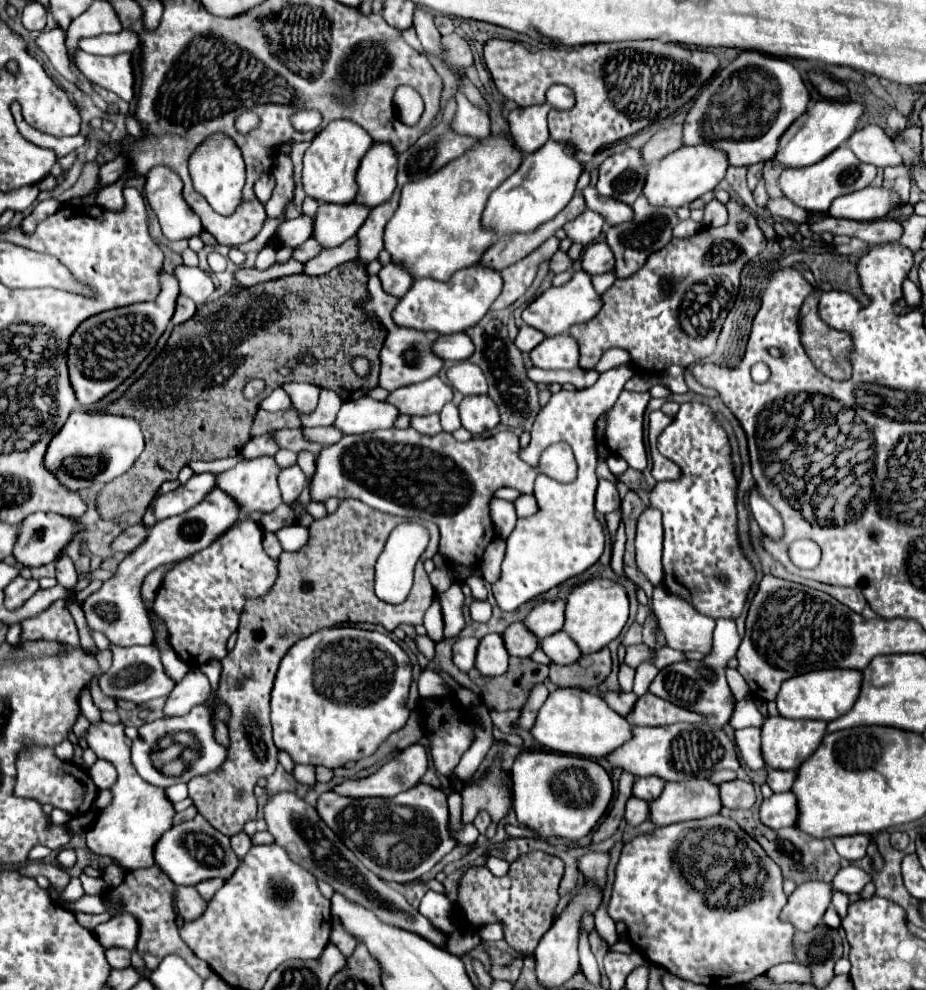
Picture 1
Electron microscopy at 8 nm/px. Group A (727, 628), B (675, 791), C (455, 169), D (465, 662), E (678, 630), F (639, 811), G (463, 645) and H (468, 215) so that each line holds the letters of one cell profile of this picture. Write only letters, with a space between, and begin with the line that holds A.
A
B
C H
D G
E
F

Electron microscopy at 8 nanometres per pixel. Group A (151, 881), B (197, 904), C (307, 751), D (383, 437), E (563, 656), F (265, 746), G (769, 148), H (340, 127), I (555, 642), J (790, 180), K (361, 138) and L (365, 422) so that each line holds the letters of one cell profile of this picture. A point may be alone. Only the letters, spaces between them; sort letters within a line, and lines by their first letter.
A
B
C
D
E I
F
G
H K
J
L

